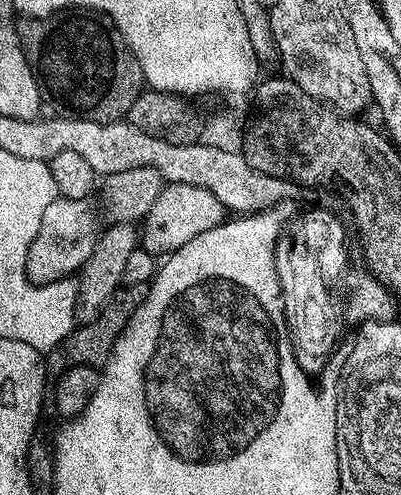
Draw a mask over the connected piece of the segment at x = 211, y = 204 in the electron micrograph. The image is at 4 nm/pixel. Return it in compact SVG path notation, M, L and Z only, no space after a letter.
M171 182L162 185L159 196L140 223L139 246L151 255L168 256L173 251L183 248L187 240L195 240L195 236L220 226L226 218L224 204L211 191L201 186Z

